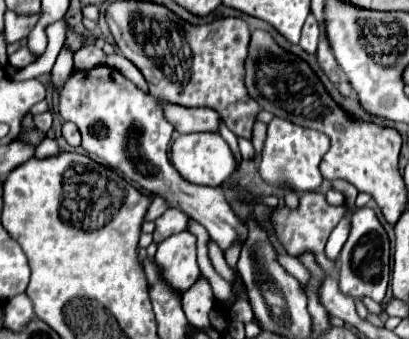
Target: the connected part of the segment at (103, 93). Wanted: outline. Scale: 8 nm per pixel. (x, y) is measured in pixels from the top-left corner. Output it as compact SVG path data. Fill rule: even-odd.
M110 66L74 70L58 94L60 116L80 128L82 148L88 154L94 154L102 166L120 172L128 182L150 196L166 198L168 208L180 210L200 222L208 230L210 238L222 248L222 252L234 244L242 246L246 242L248 228L232 212L224 198L224 190L188 184L168 162L168 144L174 126L166 120L158 98L142 92L134 82Z

